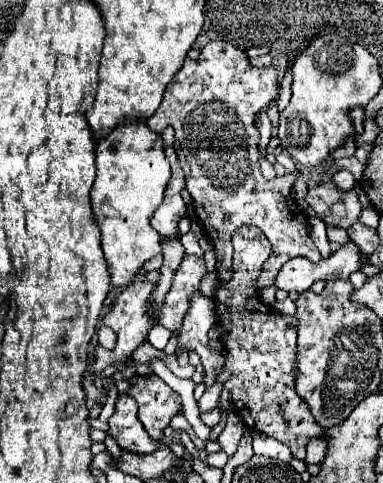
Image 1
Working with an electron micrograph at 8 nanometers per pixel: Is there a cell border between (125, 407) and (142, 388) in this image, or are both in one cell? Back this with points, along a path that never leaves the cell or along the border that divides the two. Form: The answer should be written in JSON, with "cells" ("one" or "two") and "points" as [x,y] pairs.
{"cells":"two","points":[[128,393],[136,401],[138,418],[143,427],[145,427],[145,431],[151,436],[151,439],[163,441]]}

